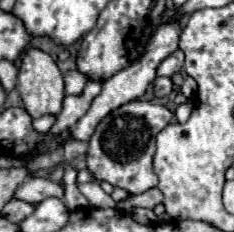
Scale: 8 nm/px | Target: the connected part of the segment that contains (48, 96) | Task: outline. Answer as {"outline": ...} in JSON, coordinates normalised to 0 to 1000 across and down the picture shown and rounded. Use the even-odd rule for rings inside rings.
{"outline":[[[132,207],[90,267],[73,353],[73,388],[132,509],[175,509],[192,491],[244,500],[261,483],[278,362],[235,259],[209,233]]]}

